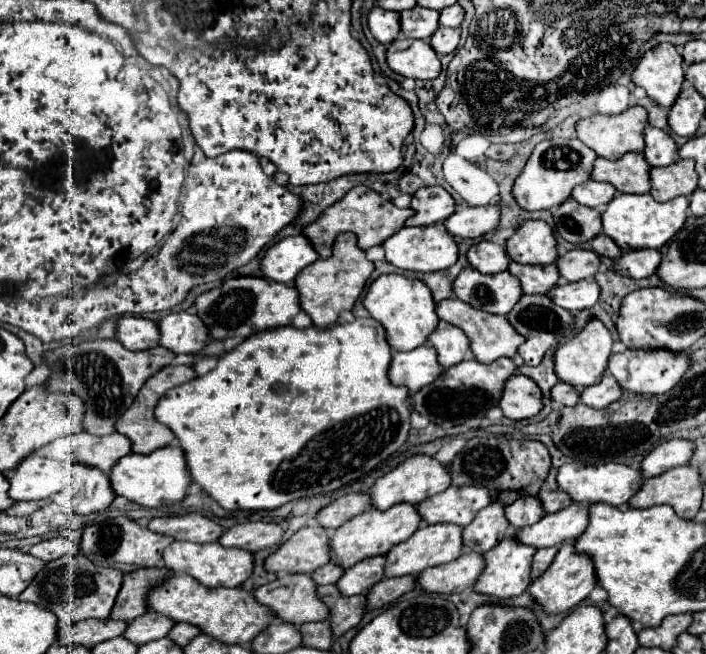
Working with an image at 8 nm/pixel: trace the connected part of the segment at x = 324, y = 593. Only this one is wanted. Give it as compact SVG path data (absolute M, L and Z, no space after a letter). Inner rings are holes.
M335 584L319 586L317 596L329 606L329 622L333 628L333 636L343 636L349 628L357 626L361 622L361 616L365 612L365 596L341 596Z

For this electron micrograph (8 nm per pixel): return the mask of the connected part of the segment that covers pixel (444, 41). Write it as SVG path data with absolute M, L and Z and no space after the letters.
M439 26L437 32L431 36L429 44L439 56L455 52L455 48L459 44L459 28L443 28L443 26Z

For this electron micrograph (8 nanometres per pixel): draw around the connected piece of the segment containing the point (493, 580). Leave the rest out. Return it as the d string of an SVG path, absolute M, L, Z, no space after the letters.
M513 538L501 540L495 548L483 554L485 570L473 584L473 590L499 600L523 594L531 584L529 572L533 554L535 548L525 548L525 544L517 544Z

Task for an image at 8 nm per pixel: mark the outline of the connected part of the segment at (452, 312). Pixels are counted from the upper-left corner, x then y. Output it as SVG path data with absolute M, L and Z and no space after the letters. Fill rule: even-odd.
M447 298L443 302L439 302L437 306L437 316L445 322L451 322L453 326L459 326L467 338L471 340L471 350L475 352L475 358L483 364L491 364L493 360L501 358L501 356L515 356L517 348L525 342L525 338L509 324L507 316L499 316L499 314L489 314L489 312L481 312L457 298Z

